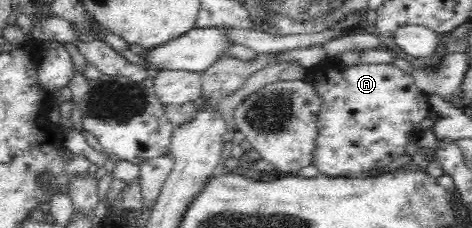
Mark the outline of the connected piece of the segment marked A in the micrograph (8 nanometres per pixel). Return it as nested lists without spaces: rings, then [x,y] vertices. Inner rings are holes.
[[[324,57],[314,67],[306,69],[302,82],[308,82],[314,94],[320,98],[320,111],[316,117],[318,137],[314,141],[312,164],[319,169],[320,175],[330,177],[355,177],[362,171],[386,167],[390,161],[404,155],[404,150],[417,141],[422,133],[414,132],[414,127],[420,125],[433,109],[427,94],[414,83],[410,74],[405,74],[399,67],[392,64],[344,64],[336,58]]]

